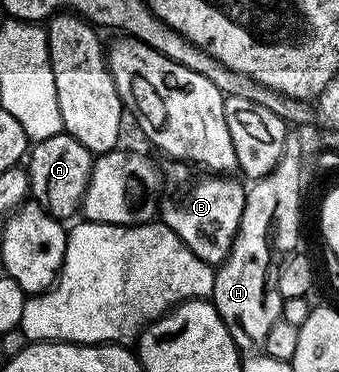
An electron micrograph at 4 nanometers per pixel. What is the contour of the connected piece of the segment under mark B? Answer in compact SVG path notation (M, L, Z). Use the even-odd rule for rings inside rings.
M169 160L164 164L163 186L169 189L169 199L160 203L160 221L168 230L175 232L175 236L179 236L179 240L199 256L199 260L214 268L220 266L223 260L227 260L237 235L245 207L246 187L240 186L236 177L198 172L188 162Z

